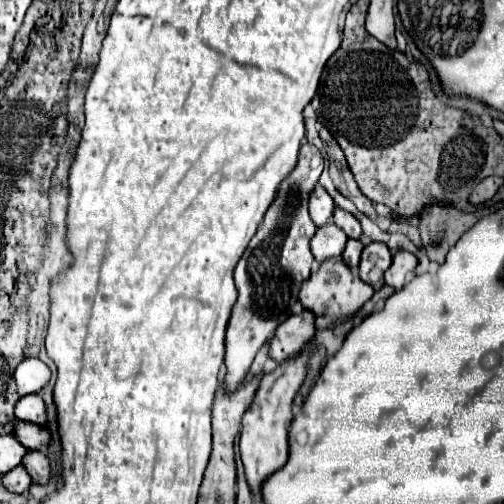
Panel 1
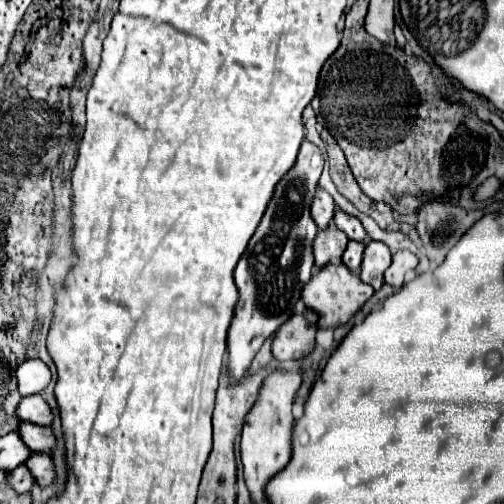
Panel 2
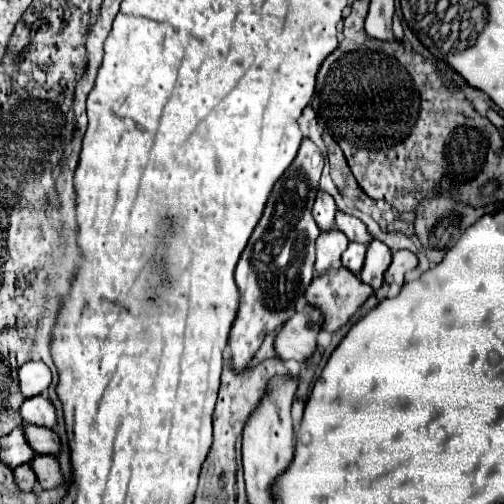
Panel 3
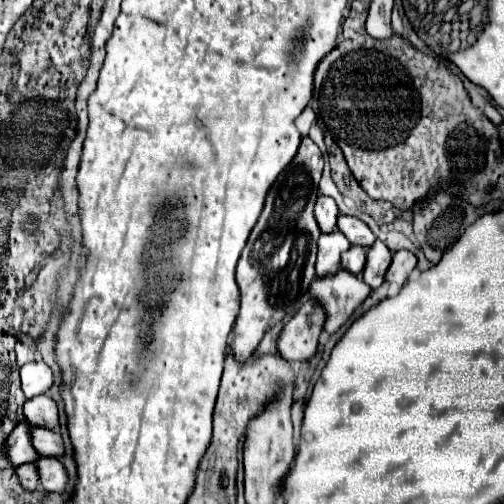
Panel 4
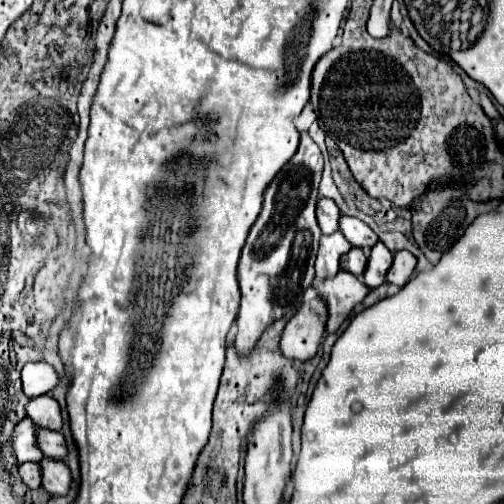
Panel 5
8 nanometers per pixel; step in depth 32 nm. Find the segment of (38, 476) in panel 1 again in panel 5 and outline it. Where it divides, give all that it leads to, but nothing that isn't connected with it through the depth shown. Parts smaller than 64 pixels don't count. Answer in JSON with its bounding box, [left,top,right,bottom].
[40,458,72,496]

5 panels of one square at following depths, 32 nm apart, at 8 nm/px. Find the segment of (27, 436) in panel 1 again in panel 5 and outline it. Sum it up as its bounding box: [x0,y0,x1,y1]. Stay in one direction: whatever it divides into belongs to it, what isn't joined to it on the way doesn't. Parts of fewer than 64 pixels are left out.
[38,428,68,460]

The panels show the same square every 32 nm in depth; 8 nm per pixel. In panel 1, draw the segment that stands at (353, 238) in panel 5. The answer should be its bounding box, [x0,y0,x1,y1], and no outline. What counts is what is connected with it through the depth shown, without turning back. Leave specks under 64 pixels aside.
[334,208,362,240]

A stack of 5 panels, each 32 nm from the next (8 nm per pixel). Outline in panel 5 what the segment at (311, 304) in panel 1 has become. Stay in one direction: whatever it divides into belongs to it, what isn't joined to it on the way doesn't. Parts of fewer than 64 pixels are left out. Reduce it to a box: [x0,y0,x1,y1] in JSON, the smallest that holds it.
[316,270,368,332]

